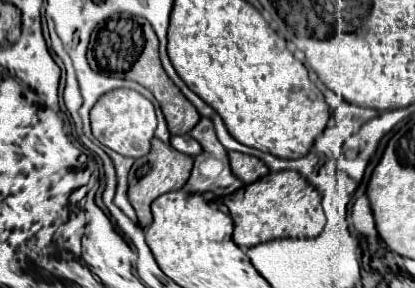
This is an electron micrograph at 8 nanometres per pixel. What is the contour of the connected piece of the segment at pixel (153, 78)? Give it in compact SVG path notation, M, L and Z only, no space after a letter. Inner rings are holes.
M145 22L141 28L143 28L143 36L145 36L145 46L143 46L139 58L133 62L133 66L125 72L125 78L135 80L135 82L143 84L147 90L151 90L151 94L155 96L155 100L159 102L159 106L163 110L163 116L167 120L167 126L169 126L171 134L187 134L199 122L201 116L195 110L195 106L191 106L191 102L187 102L187 98L183 98L181 90L171 82L171 78L165 74L165 70L161 66L161 60L159 60L159 52L157 52L159 42L157 42L157 36L155 36L151 24Z

